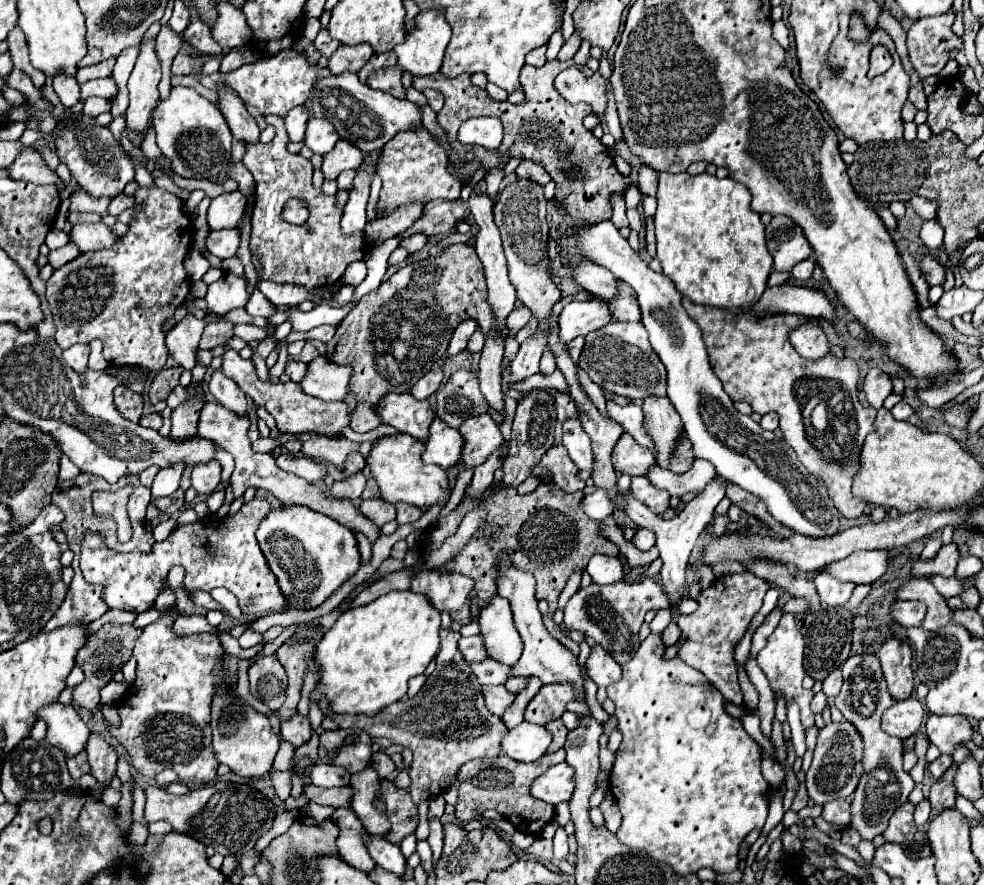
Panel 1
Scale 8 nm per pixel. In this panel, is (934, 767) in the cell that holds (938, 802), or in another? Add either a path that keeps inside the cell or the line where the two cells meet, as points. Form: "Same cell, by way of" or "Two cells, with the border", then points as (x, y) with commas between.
Two cells, with the border (933, 779), (940, 778), (952, 766), (952, 763), (954, 762)

